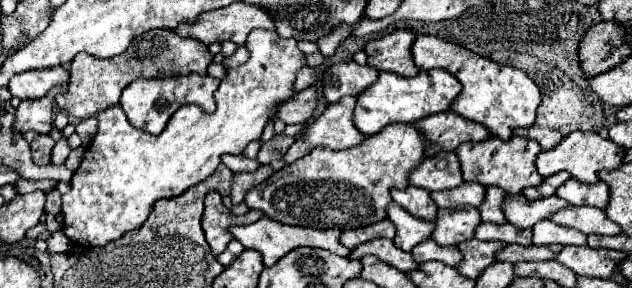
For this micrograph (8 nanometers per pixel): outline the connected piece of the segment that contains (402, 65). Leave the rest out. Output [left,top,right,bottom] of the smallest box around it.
[366,29,420,77]

